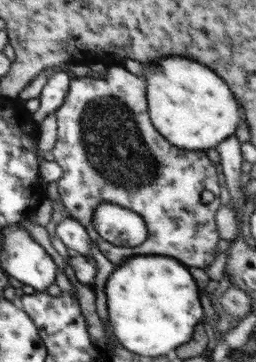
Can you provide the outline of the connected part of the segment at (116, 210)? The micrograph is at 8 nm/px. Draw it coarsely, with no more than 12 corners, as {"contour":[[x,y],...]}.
{"contour":[[112,202],[98,204],[93,223],[118,247],[148,235],[139,213]]}

